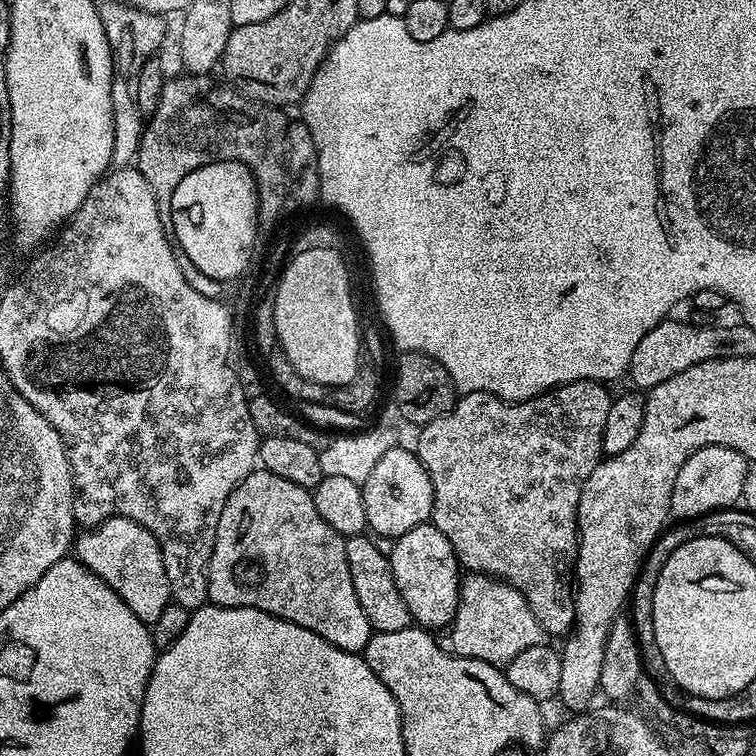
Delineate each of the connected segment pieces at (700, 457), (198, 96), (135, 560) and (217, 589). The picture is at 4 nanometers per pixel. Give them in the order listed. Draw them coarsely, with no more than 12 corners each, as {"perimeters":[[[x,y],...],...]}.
{"perimeters":[[[699,448],[678,470],[670,510],[692,520],[741,503],[749,461]],[[211,75],[165,79],[134,161],[172,218],[186,174],[288,140]],[[125,516],[81,531],[74,556],[138,614],[173,603],[162,550]],[[253,470],[208,598],[363,653],[373,631],[311,491]]]}

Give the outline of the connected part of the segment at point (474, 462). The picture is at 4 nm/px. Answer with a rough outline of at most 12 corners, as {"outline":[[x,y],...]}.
{"outline":[[466,392],[419,429],[461,569],[576,622],[576,511],[614,399]]}

